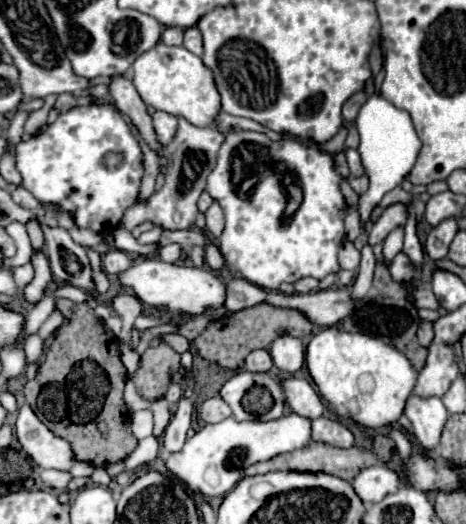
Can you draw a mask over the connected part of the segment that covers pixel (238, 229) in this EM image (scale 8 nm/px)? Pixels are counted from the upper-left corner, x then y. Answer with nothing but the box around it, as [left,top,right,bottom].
[206,131,346,291]

